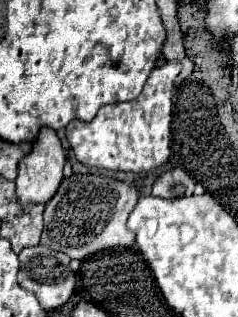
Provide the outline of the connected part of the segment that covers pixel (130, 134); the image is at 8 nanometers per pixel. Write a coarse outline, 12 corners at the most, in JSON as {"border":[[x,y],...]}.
{"border":[[180,62],[66,138],[84,166],[148,172],[170,158]]}

